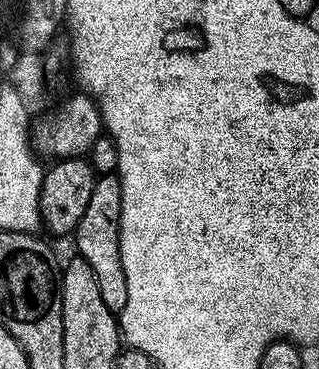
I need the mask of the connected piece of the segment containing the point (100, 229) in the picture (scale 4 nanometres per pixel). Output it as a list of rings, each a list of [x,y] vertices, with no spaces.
[[[117,175],[98,176],[94,182],[92,190],[92,198],[88,201],[88,206],[84,209],[84,218],[80,218],[78,229],[72,234],[72,241],[76,247],[77,255],[84,258],[84,262],[88,262],[88,266],[92,266],[92,271],[96,273],[96,283],[100,285],[100,298],[104,298],[104,306],[108,306],[108,310],[115,314],[121,314],[124,306],[128,302],[128,278],[124,278],[124,266],[120,258],[120,230],[118,223],[120,222],[120,182]]]

